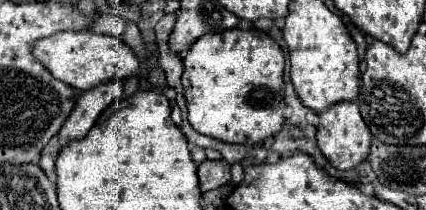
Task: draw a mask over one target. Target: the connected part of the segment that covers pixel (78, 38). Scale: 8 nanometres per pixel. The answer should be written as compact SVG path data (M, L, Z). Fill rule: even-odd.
M58 32L36 42L34 54L52 72L52 76L80 92L92 90L112 80L126 80L134 76L140 66L136 54L122 38L96 32Z

